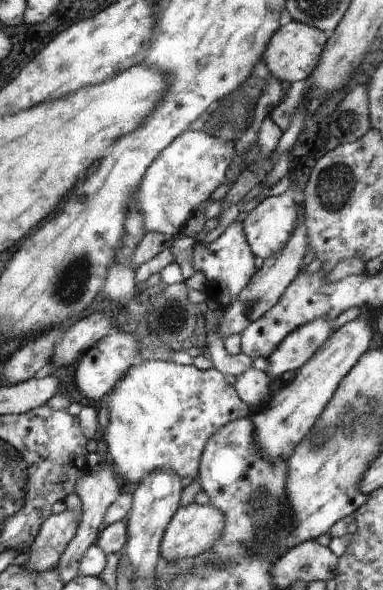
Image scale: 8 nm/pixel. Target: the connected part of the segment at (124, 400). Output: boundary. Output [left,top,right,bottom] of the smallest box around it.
[103,359,253,484]

